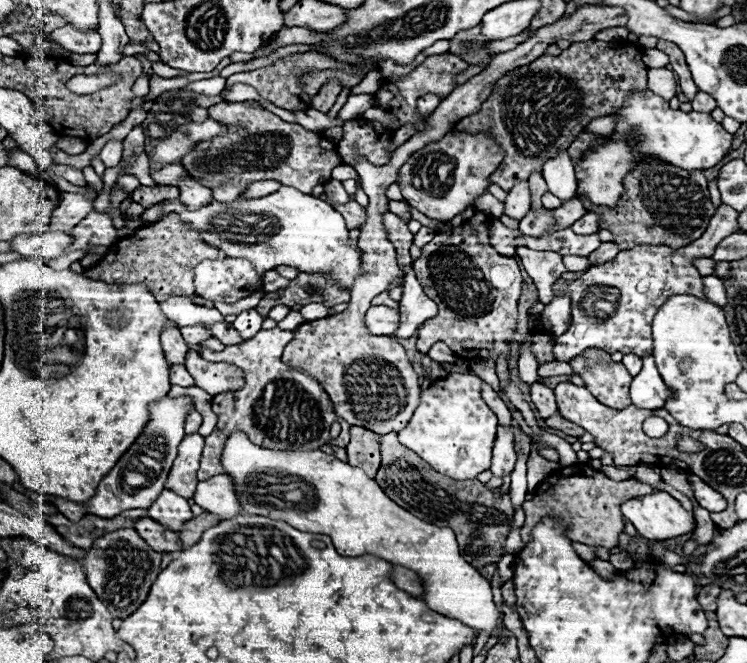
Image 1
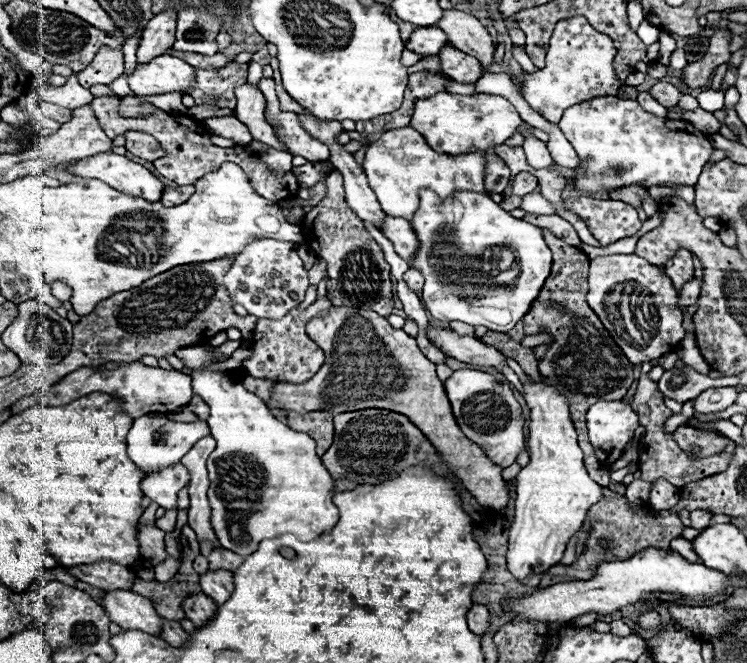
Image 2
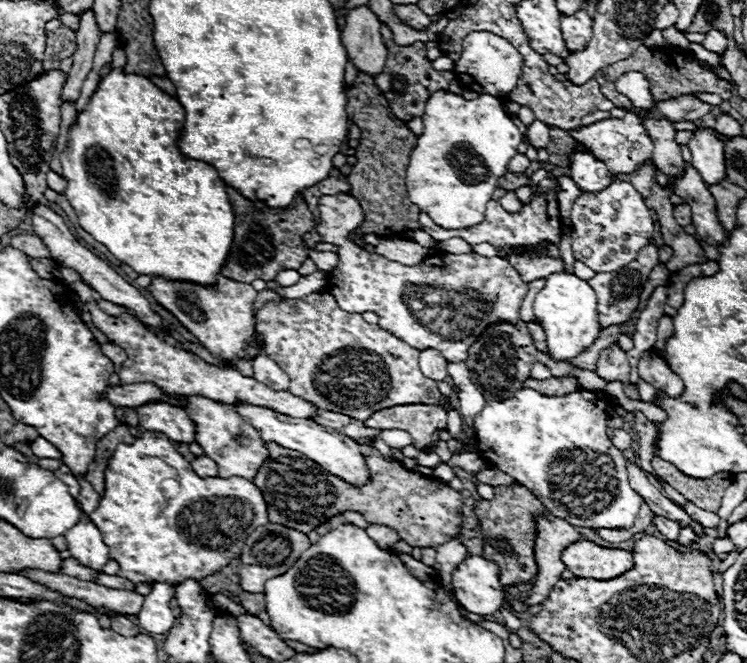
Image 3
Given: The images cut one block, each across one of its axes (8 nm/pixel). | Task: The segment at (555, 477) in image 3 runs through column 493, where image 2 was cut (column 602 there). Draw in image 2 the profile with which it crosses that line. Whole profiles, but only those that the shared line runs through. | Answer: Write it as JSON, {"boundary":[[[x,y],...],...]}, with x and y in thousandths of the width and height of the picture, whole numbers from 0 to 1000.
{"boundary":[[[798,606],[784,623],[784,640],[787,643],[788,664],[798,676],[801,694],[806,694],[809,703],[819,703],[830,688],[841,664],[846,664],[849,649],[854,646],[854,624],[835,606]]]}

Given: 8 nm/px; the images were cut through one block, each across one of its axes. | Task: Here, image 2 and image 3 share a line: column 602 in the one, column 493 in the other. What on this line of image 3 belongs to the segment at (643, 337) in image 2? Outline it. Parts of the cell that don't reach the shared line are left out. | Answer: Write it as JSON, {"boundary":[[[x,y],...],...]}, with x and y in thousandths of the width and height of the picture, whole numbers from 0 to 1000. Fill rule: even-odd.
{"boundary":[[[447,293],[447,296],[431,296],[426,302],[426,317],[428,317],[428,332],[423,338],[423,347],[431,359],[431,365],[452,371],[455,395],[452,401],[439,410],[442,422],[436,428],[436,437],[450,449],[452,462],[463,471],[503,471],[511,495],[517,495],[522,504],[533,507],[544,519],[560,528],[581,525],[586,528],[600,546],[621,546],[627,540],[629,522],[637,516],[637,510],[651,498],[653,492],[664,486],[680,486],[680,489],[693,489],[696,486],[696,459],[707,440],[707,428],[699,425],[696,413],[688,407],[688,401],[669,389],[669,386],[643,386],[637,380],[629,383],[584,383],[568,389],[557,401],[541,401],[525,392],[517,392],[514,386],[495,383],[485,374],[479,374],[471,362],[466,362],[466,353],[474,347],[474,341],[482,341],[487,335],[487,317],[479,305],[479,299],[469,293]],[[546,456],[565,456],[565,465],[586,465],[586,474],[570,486],[557,477],[557,468],[546,462]]]}

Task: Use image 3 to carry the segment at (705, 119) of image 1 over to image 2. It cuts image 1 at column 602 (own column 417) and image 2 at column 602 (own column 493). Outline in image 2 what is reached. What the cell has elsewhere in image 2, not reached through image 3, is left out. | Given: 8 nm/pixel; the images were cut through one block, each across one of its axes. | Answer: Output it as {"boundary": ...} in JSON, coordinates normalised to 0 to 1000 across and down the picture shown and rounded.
{"boundary":[[[798,145],[793,151],[779,151],[774,157],[766,157],[763,163],[755,166],[747,190],[768,220],[771,232],[776,235],[776,250],[766,256],[768,259],[766,284],[774,290],[817,293],[822,287],[830,287],[846,278],[862,281],[862,284],[889,281],[889,278],[929,281],[942,247],[948,244],[956,226],[945,202],[932,196],[924,184],[905,181],[905,178],[881,178],[865,169],[854,157],[854,151],[830,151],[825,145]]]}

